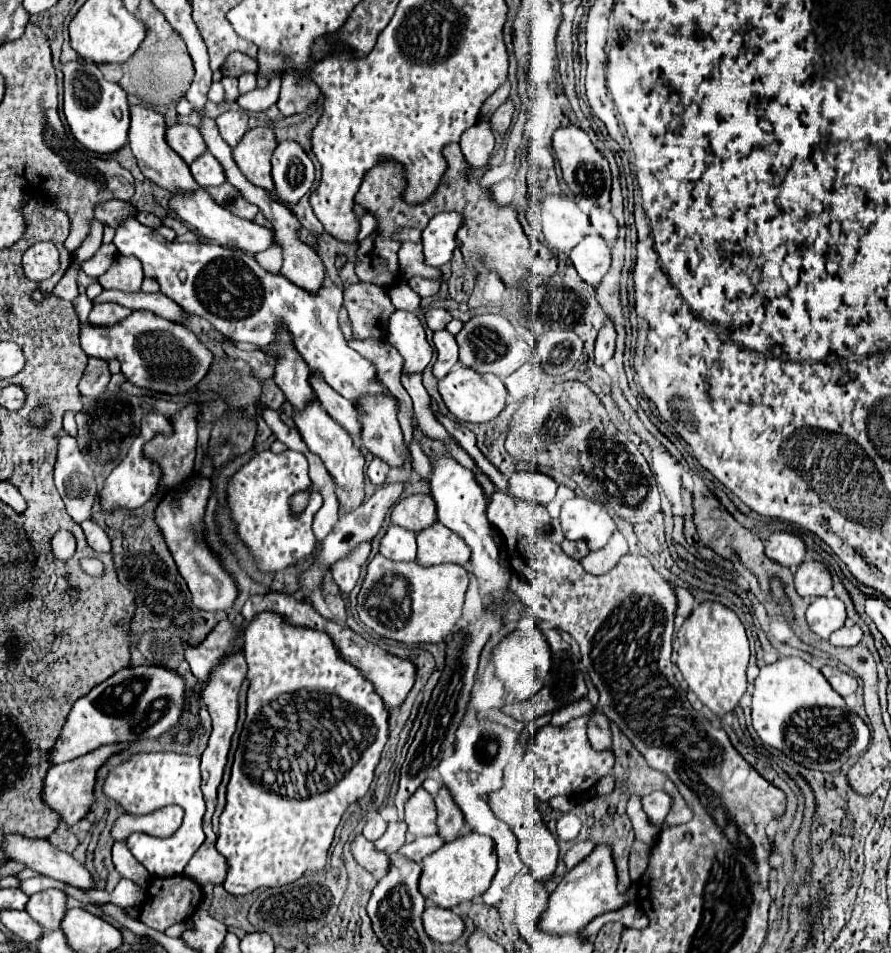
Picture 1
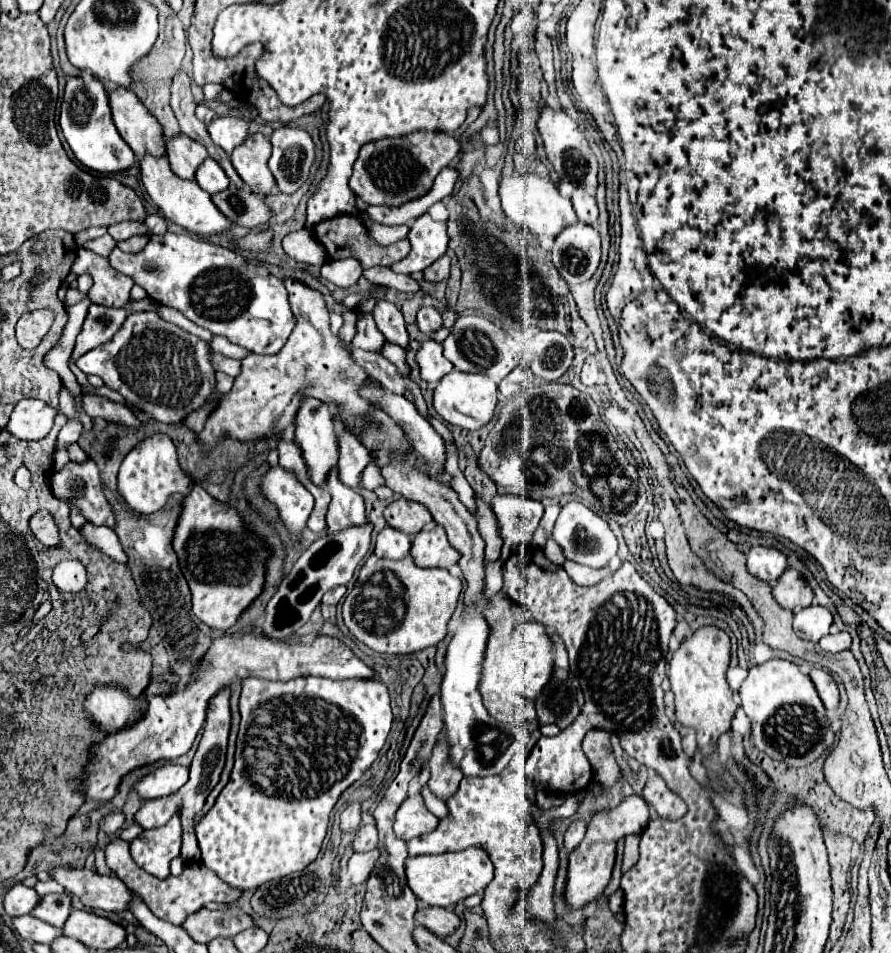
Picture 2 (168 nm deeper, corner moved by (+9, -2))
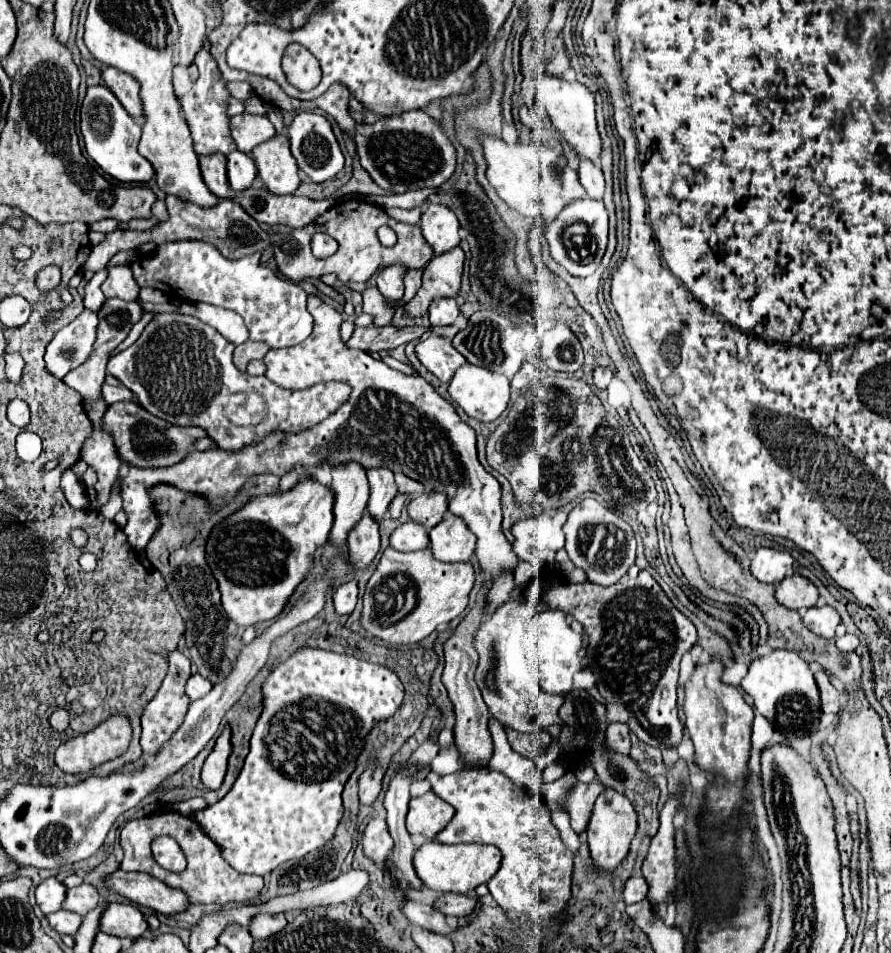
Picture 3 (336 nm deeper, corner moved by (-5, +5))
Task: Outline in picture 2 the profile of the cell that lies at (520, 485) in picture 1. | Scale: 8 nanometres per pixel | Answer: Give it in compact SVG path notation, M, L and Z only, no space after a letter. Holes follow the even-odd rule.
M496 496L492 512L498 520L500 536L504 540L502 560L508 560L518 548L532 546L534 530L542 518L544 506L524 496Z

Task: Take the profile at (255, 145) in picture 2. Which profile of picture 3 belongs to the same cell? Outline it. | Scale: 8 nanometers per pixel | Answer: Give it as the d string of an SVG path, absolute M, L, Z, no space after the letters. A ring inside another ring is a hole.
M274 135L270 141L256 145L256 149L252 149L252 159L258 167L258 175L272 193L290 195L300 185L298 167L286 135Z

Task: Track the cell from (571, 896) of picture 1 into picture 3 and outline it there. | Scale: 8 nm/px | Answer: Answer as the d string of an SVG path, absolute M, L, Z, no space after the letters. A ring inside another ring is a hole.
M604 789L600 793L600 797L596 799L596 805L592 809L592 817L588 823L588 847L590 847L590 857L594 861L594 865L600 871L612 873L628 855L630 843L636 835L638 829L638 813L634 809L634 805L628 801L628 797L624 797L622 793L614 791L614 789Z

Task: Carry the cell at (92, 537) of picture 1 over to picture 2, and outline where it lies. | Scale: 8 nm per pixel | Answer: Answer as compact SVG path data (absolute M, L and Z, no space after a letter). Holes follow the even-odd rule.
M90 522L84 524L80 530L82 530L82 534L84 534L98 550L102 550L104 554L108 554L108 556L114 558L116 562L122 562L122 564L128 562L128 556L124 554L122 546L120 546L120 540L118 540L118 536L116 536L114 530L106 528L106 526L94 526L94 524L90 524Z

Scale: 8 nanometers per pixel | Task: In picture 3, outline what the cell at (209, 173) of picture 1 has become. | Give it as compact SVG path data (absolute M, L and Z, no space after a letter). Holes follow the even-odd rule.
M232 151L226 159L228 159L226 169L228 169L230 189L232 191L248 189L256 177L256 165L254 165L252 157L242 151Z

